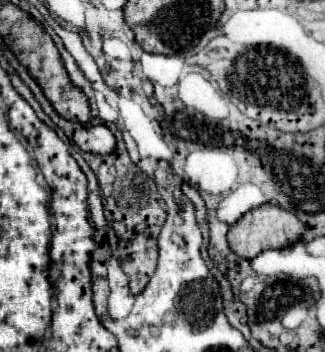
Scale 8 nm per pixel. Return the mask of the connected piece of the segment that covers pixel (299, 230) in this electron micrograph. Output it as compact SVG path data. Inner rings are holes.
M260 205L252 211L248 211L246 215L242 215L228 231L228 245L230 249L242 257L242 259L254 259L260 251L264 249L280 249L280 247L288 247L292 243L296 243L300 239L300 235L304 233L304 223L300 223L300 219L296 215L292 215L290 211L284 211L276 205Z

